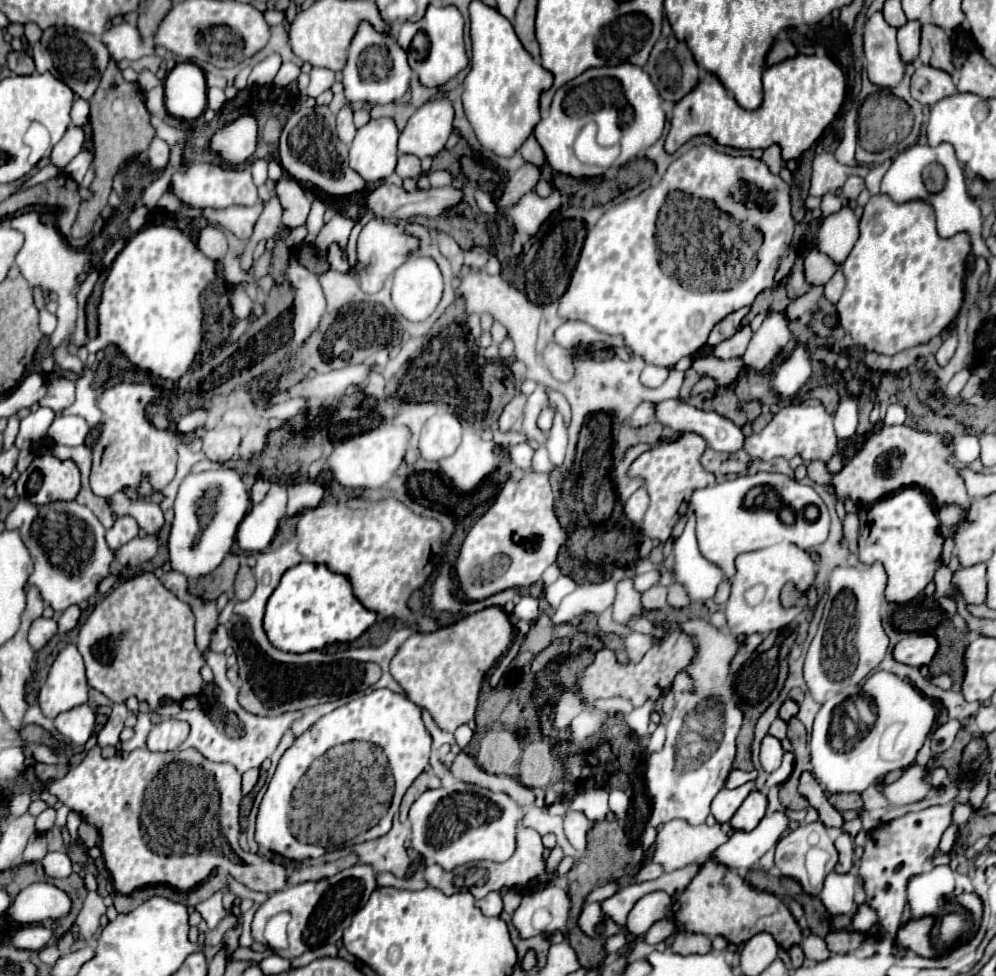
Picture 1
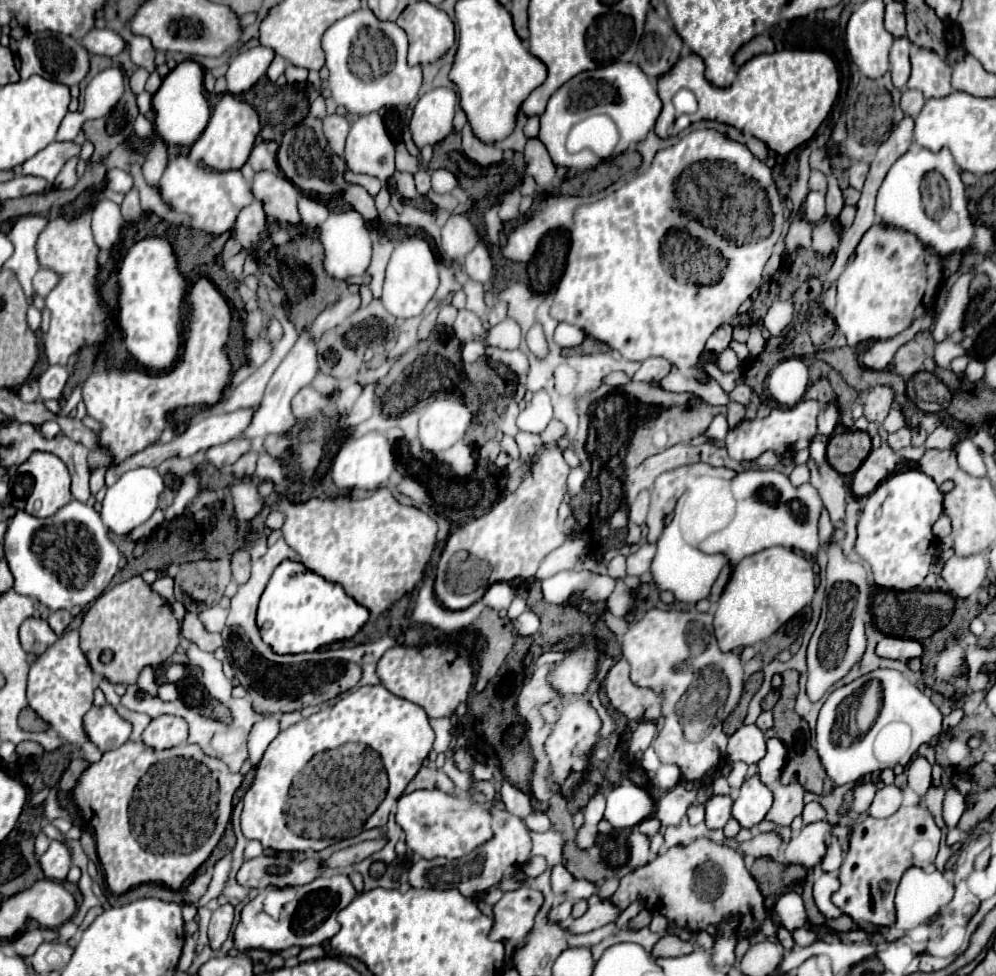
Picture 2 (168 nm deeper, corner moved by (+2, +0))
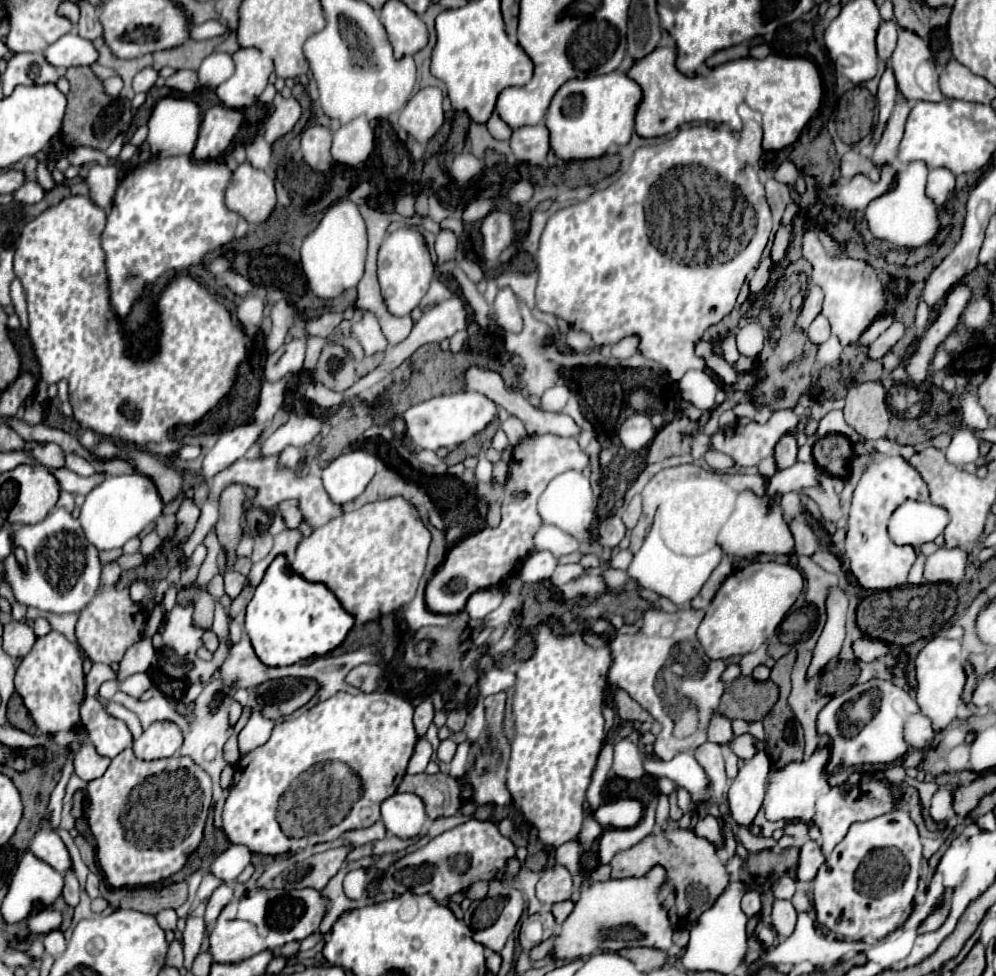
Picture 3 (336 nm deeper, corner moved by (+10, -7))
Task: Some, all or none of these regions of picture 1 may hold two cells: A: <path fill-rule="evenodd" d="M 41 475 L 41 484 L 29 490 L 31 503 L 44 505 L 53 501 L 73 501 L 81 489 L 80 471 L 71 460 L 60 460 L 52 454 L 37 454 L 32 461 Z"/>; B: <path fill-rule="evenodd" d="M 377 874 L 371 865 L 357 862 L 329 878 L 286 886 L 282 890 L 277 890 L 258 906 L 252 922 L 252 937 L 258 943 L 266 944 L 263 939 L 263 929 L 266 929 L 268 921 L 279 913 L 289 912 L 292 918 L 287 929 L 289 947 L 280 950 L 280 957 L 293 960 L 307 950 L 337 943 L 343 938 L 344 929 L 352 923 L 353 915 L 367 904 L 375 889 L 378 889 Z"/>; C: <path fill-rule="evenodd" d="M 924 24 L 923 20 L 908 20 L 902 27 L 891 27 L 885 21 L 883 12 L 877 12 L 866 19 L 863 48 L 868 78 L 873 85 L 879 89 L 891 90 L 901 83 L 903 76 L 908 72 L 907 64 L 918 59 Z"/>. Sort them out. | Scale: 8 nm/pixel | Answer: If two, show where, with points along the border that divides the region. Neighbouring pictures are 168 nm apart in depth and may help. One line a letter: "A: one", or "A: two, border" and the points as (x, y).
A: one
B: one
C: two, border (897, 28), (895, 40), (898, 53), (906, 64)

